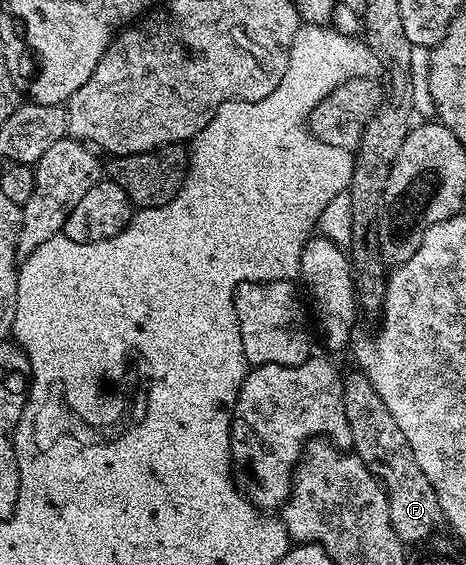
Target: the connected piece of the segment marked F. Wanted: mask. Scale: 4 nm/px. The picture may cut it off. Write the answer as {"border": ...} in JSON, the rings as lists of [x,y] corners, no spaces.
{"border":[[[359,371],[345,372],[344,406],[346,407],[346,423],[352,436],[351,448],[356,456],[366,463],[366,467],[384,486],[390,503],[390,523],[405,543],[424,541],[439,525],[442,525],[442,514],[438,495],[422,475],[422,467],[418,467],[418,459],[414,459],[414,451],[410,451],[410,443],[406,443],[406,435],[394,423],[394,415],[386,411],[386,403],[382,403],[382,395],[374,391],[370,379]]]}

